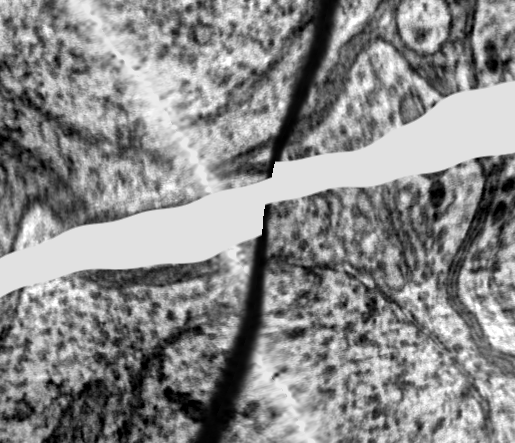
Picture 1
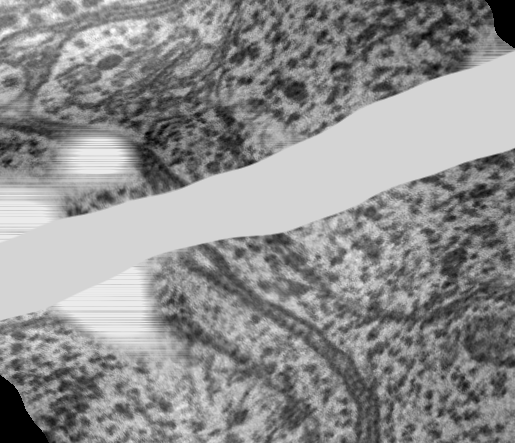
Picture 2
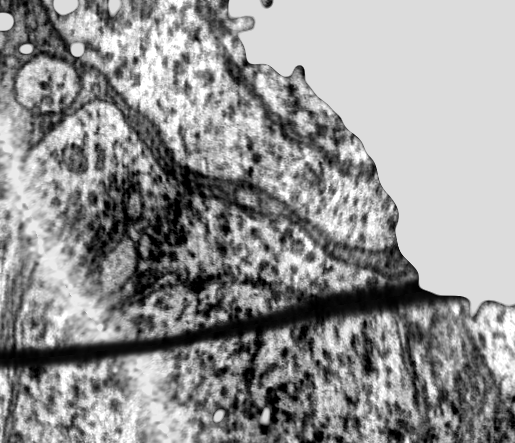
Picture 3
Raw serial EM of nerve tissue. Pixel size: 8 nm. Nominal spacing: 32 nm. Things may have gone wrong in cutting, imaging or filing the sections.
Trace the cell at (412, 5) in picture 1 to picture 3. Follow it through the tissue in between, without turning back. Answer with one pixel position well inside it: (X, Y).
(48, 85)

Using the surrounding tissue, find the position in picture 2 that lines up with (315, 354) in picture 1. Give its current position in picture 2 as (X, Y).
(311, 60)

